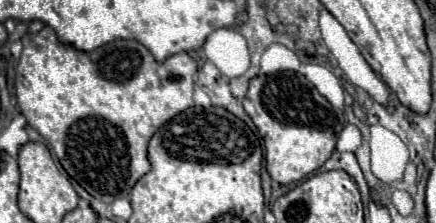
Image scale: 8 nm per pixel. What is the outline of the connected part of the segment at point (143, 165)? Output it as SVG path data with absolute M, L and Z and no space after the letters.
M44 26L38 34L22 36L22 58L16 66L16 107L28 124L46 140L58 156L62 168L88 194L102 202L126 198L134 184L150 170L146 146L152 134L182 110L194 106L192 76L198 64L186 54L174 54L162 64L154 60L146 46L136 40L114 40L94 52L78 52L56 40L56 32Z

